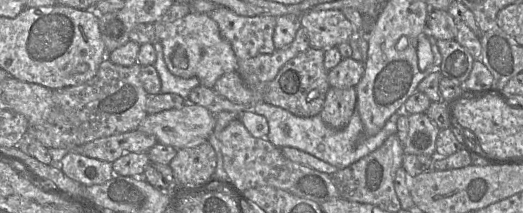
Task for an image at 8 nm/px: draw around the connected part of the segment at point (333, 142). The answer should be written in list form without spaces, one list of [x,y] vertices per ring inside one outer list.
[[[254,102],[251,108],[255,113],[264,116],[269,125],[269,132],[266,138],[277,148],[293,147],[309,153],[314,157],[327,162],[338,169],[344,169],[371,152],[379,148],[385,140],[397,134],[397,120],[403,111],[397,111],[385,123],[384,127],[374,135],[367,135],[363,123],[356,108],[349,123],[341,130],[328,126],[316,115],[309,118],[298,117],[291,112],[265,102]]]

